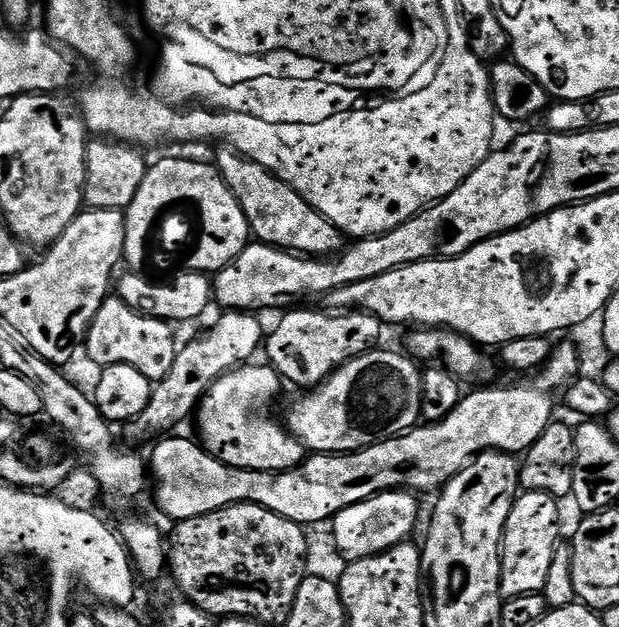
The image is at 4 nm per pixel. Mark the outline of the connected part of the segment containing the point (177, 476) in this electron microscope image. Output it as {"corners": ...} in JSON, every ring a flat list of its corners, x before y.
{"corners":[[563,342,554,347,545,365,534,375,532,382,523,382,520,386,495,386,492,390,475,390,472,394,464,393,459,399,457,408,449,412,439,422,420,424,414,430,408,430,397,438,384,442,375,442,364,450,352,450,350,454,316,454,304,457,300,466,292,470,246,470,226,466,221,460,208,454,198,441,190,442,187,438,163,436,154,443,155,451,149,458,149,470,153,475,153,490,159,493,159,502,167,509,172,523,184,522,209,512,217,512,226,506,236,506,242,502,252,502,263,506,269,512,277,512,277,516,285,516,298,522,304,528,311,528,314,522,334,519,345,508,363,502,374,494,383,494,387,490,419,490,438,491,447,485,447,481,457,476,459,471,475,457,484,452,502,452,519,456,526,452,545,432,547,425,553,421,551,414,555,410,555,402,551,393,560,386,566,387,580,373,579,350,571,342]]}

